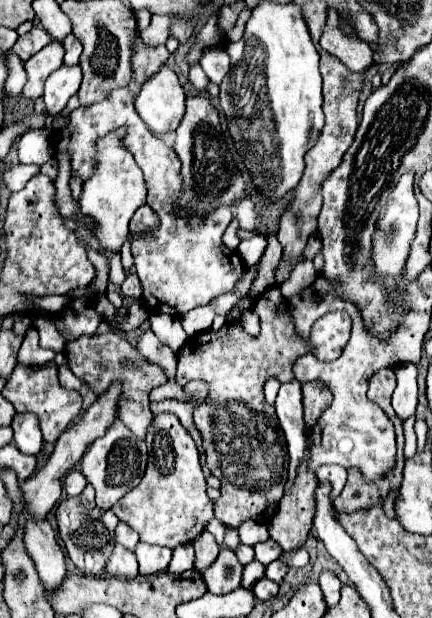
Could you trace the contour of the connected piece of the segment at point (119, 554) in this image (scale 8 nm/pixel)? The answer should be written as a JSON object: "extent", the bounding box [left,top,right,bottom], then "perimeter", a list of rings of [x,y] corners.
{"extent":[106,544,138,580],"perimeter":[[[116,544],[112,556],[108,558],[106,572],[110,576],[116,576],[116,578],[128,578],[128,580],[136,578],[138,576],[138,562],[136,562],[134,552],[130,552],[124,546]]]}

